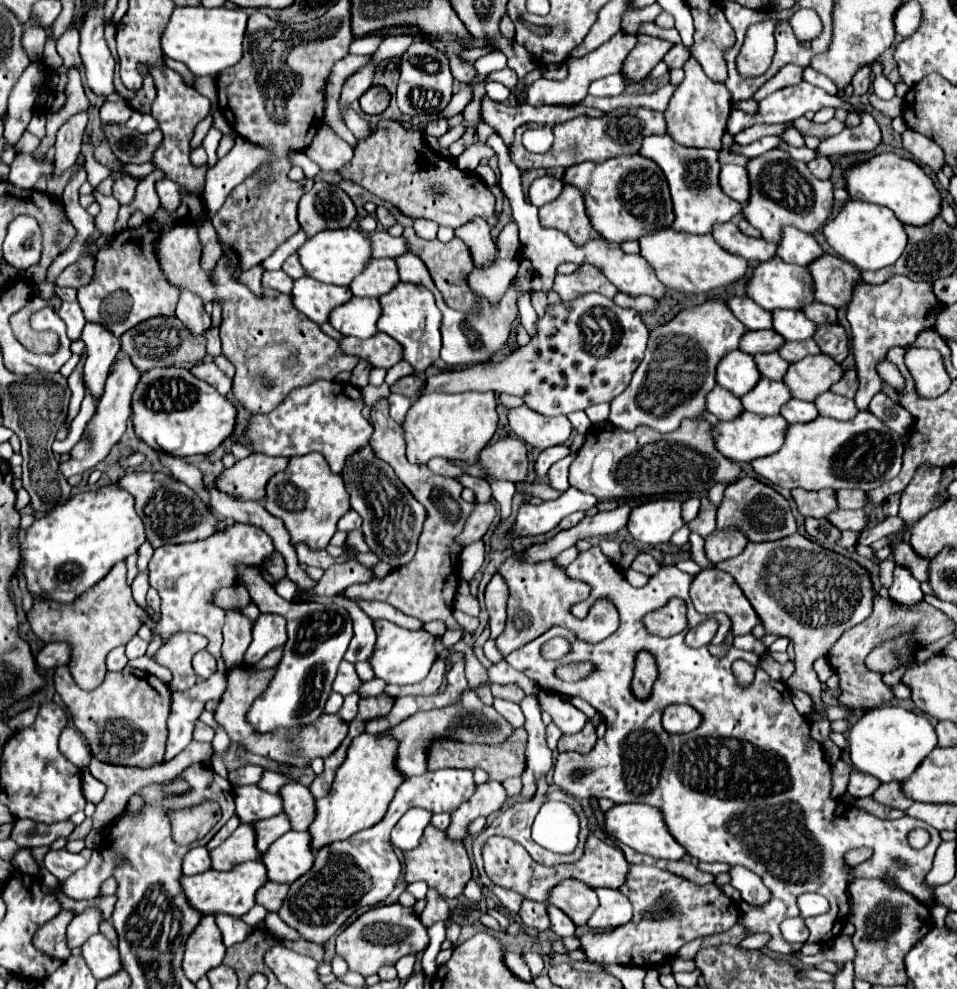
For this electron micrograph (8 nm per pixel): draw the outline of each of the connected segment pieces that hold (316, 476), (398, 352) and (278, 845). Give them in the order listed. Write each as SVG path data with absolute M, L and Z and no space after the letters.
M317 452L291 458L289 466L285 470L281 470L281 474L275 474L267 486L265 510L285 522L285 528L291 534L291 546L297 546L297 542L305 542L311 550L323 550L329 544L331 536L337 532L339 518L345 512L349 512L349 508L351 508L349 506L349 494L345 492L345 484L343 484L341 474L333 474L329 470L329 464L325 462L325 458Z
M381 332L375 334L373 338L367 338L367 340L343 338L339 344L345 354L359 356L359 358L367 360L371 366L379 366L379 368L387 368L387 370L403 358L401 344Z
M287 832L275 840L269 850L261 856L261 862L267 868L269 880L289 884L303 876L315 860L315 854L309 848L309 832Z

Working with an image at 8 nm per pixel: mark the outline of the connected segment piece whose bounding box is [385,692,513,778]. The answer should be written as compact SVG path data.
M465 692L461 702L457 706L441 708L441 710L429 710L429 712L417 712L397 724L395 728L389 728L385 734L393 736L399 742L399 750L395 756L395 768L405 776L419 776L421 772L427 770L427 756L425 750L431 740L435 738L453 738L461 742L491 742L499 744L503 742L505 736L509 736L513 728L505 722L503 716L495 712L493 706L485 706L473 692Z

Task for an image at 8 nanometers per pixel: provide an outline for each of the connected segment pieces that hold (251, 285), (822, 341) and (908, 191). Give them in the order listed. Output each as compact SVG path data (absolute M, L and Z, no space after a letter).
M259 264L259 266L255 266L255 268L251 268L251 270L247 270L247 272L241 272L239 274L239 282L241 284L245 284L251 292L255 292L257 296L261 296L263 294L263 288L261 288L261 274L263 274L265 270L263 270L263 266Z
M819 324L815 334L813 334L813 340L817 342L817 346L821 348L823 354L829 354L835 362L843 362L849 352L851 352L851 342L849 342L849 336L845 332L845 328L841 324Z
M879 154L865 162L857 162L849 166L843 172L845 188L853 200L865 200L873 202L885 208L891 208L893 214L903 224L923 226L929 224L941 208L941 196L933 184L933 180L923 172L921 166L917 166L913 160L899 158L897 154Z

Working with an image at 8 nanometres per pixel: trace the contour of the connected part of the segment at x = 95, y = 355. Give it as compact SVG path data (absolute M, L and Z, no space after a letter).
M87 324L83 328L81 340L87 346L87 362L85 362L85 386L91 390L95 402L99 402L101 394L105 392L105 380L109 368L119 354L119 338L111 336L103 326Z

